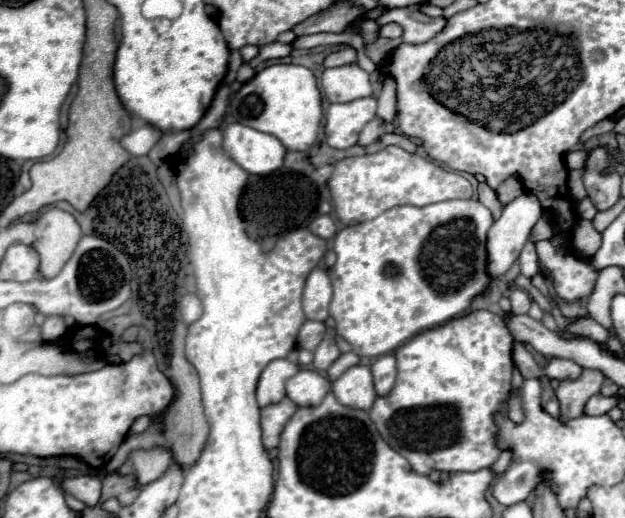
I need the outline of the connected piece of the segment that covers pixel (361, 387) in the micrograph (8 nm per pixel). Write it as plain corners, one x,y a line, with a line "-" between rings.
358,364
348,368
334,384
332,392
336,394
338,402
350,408
370,410
372,402
376,398
374,382
372,382
372,370
366,364

